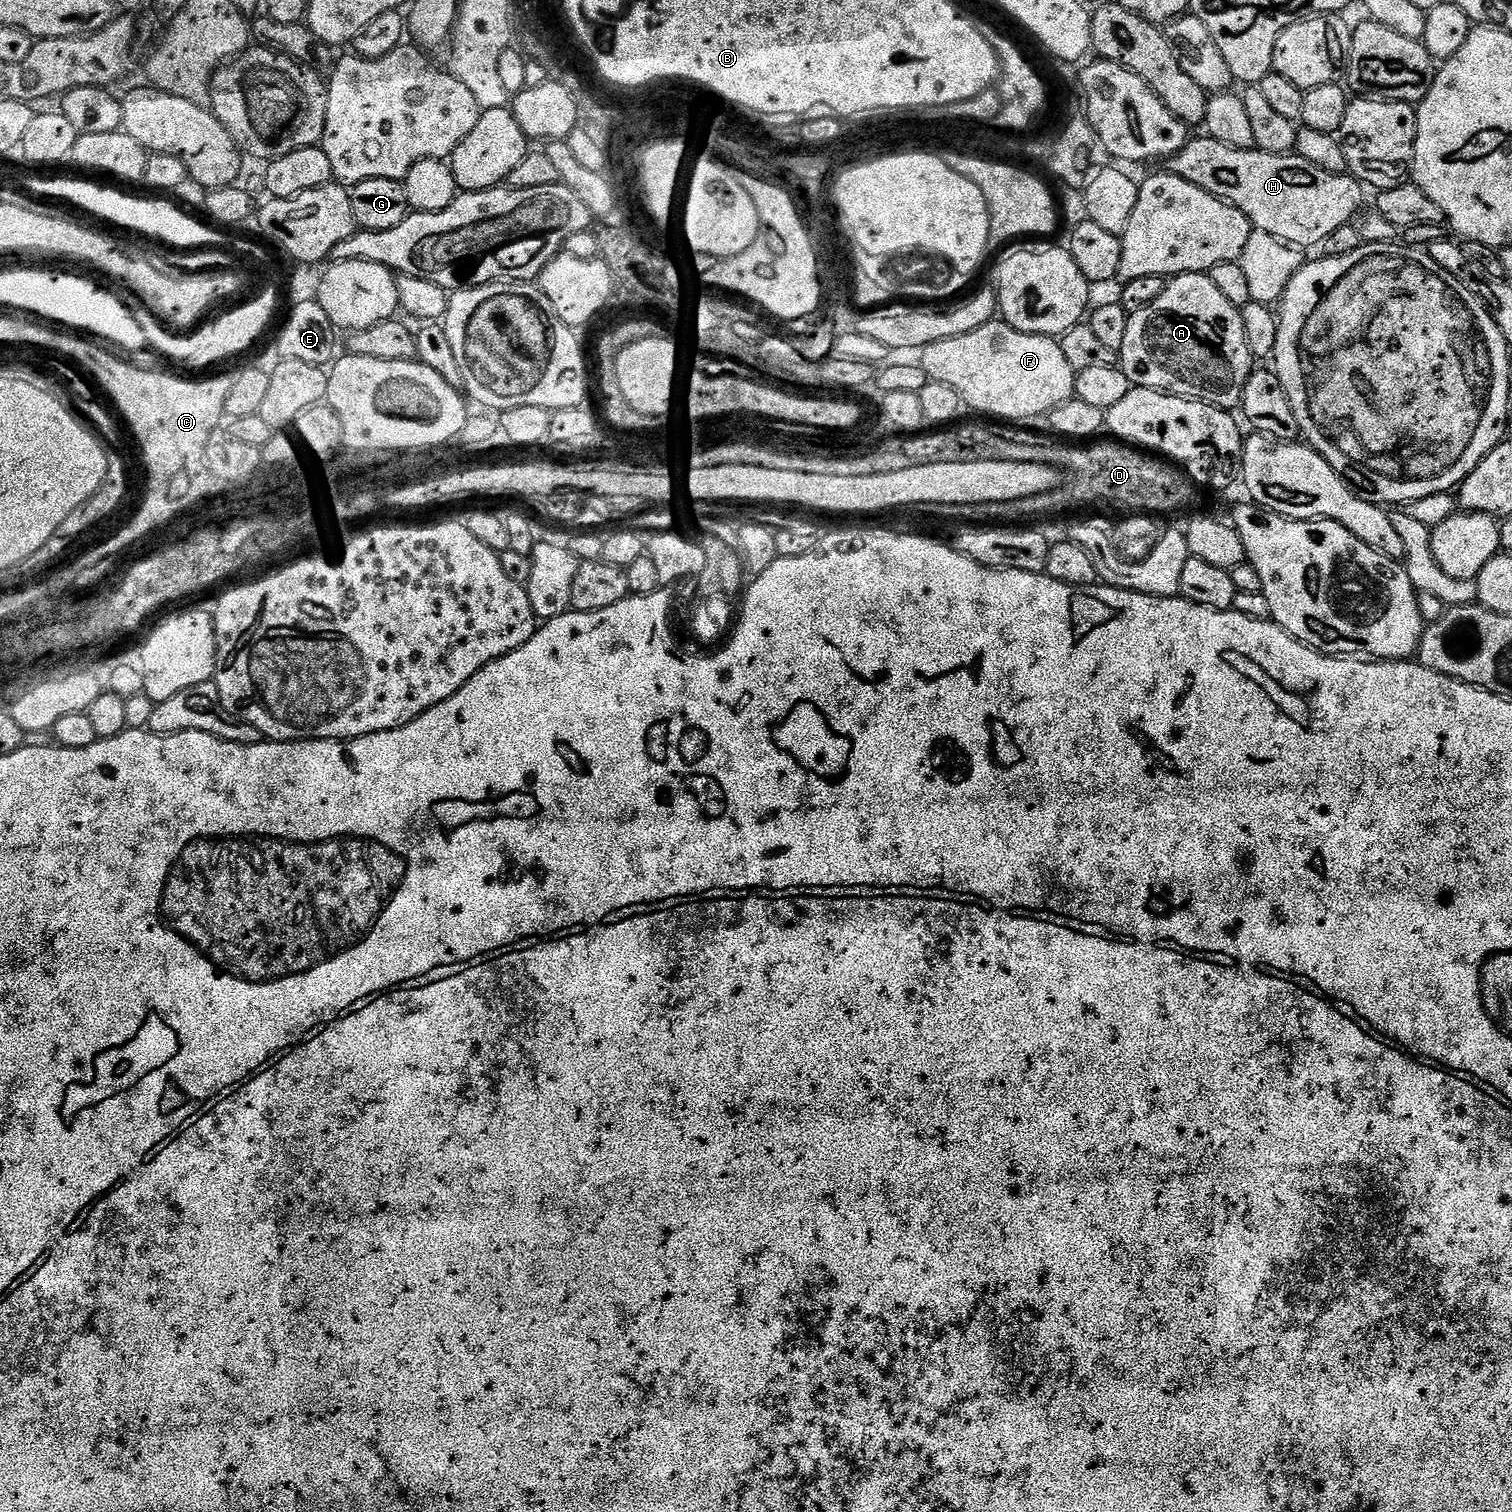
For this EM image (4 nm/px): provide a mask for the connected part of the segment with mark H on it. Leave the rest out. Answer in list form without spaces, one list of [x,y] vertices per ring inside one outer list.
[[[1211,138],[1203,139],[1193,139],[1180,155],[1169,156],[1166,161],[1167,171],[1173,176],[1186,178],[1186,182],[1194,182],[1194,186],[1202,186],[1202,190],[1242,210],[1255,231],[1274,234],[1274,238],[1285,240],[1287,244],[1294,244],[1301,250],[1308,250],[1311,244],[1323,245],[1330,234],[1338,230],[1338,226],[1353,223],[1352,215],[1359,210],[1364,200],[1365,185],[1351,174],[1327,172],[1295,154],[1266,154],[1257,147],[1235,148]]]

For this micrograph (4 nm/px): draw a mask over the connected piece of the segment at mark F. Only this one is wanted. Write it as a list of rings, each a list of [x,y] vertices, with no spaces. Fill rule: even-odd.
[[[993,322],[970,334],[928,344],[919,353],[918,363],[924,368],[929,381],[949,384],[967,407],[969,404],[976,412],[1001,416],[1004,420],[1043,417],[1059,404],[1073,399],[1076,390],[1076,371],[1070,362],[1066,362],[1066,354],[1062,354],[1059,339],[1019,332],[1003,322]]]

